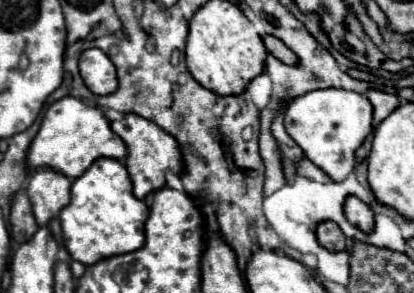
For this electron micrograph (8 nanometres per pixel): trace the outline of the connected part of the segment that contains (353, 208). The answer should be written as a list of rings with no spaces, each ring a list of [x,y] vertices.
[[[348,197],[344,203],[344,215],[346,219],[356,225],[358,229],[362,229],[364,233],[370,233],[374,229],[374,215],[370,211],[370,207],[366,207],[358,197]]]

